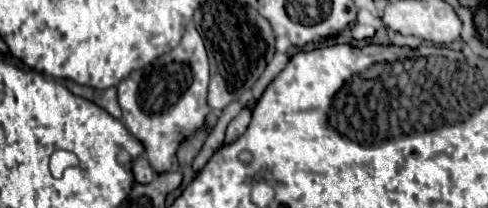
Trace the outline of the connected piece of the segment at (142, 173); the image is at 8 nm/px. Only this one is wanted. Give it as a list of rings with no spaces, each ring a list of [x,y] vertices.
[[[139,155],[137,159],[133,159],[133,175],[135,175],[137,183],[149,183],[153,179],[155,171],[151,169],[151,165],[149,165],[145,155]]]

